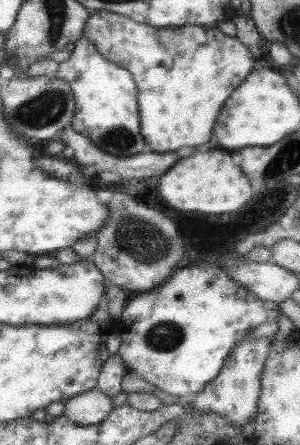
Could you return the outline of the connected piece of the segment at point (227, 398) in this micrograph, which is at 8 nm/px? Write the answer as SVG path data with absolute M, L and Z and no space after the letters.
M269 336L249 338L246 342L241 342L234 347L224 367L212 382L208 383L200 393L188 398L191 406L200 413L214 413L226 419L234 427L248 425L258 413L257 404L262 390L262 373L273 340L274 337L269 338Z

